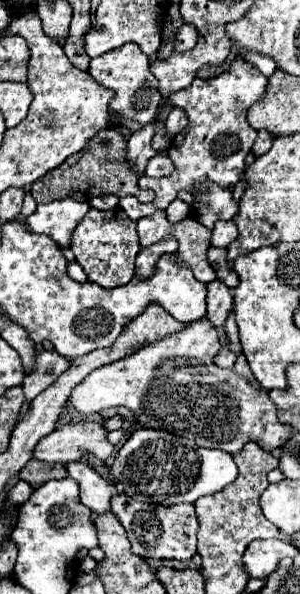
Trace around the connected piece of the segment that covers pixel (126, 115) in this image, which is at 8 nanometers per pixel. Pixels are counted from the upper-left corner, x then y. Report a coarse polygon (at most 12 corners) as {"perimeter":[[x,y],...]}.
{"perimeter":[[137,43],[91,59],[89,73],[115,91],[111,111],[129,131],[161,103]]}

